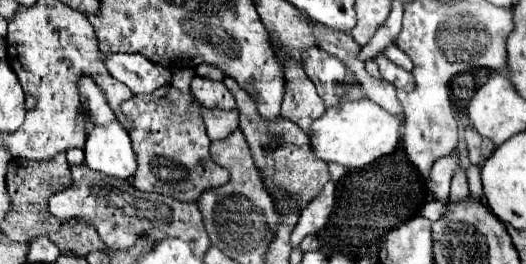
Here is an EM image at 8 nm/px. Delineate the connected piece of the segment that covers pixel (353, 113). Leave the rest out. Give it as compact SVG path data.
M371 100L343 102L335 108L327 108L327 112L313 122L309 144L315 150L315 156L323 162L337 162L345 168L363 168L373 160L387 156L395 150L401 140L401 120L387 112L385 108L373 104Z

